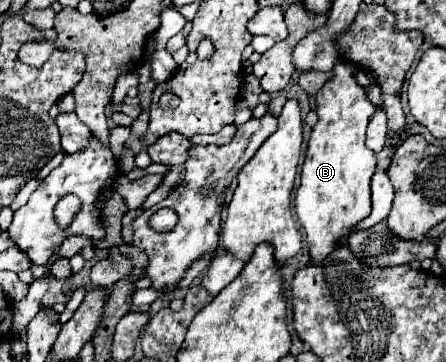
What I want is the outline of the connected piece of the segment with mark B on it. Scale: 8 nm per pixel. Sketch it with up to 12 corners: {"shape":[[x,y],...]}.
{"shape":[[346,65],[316,95],[296,213],[322,263],[372,211],[376,111]]}

